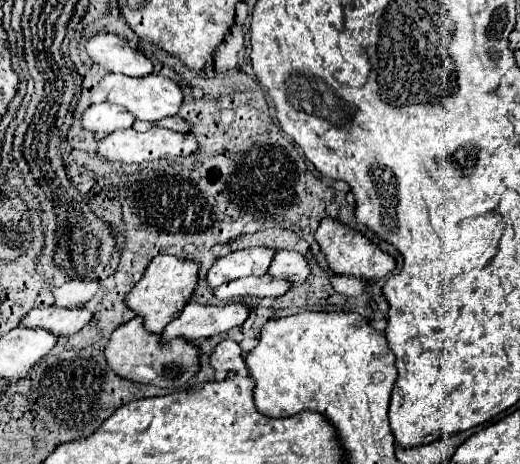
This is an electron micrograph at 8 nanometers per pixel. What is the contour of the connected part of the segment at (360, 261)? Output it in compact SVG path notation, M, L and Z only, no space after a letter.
M323 219L319 229L315 231L315 241L321 247L321 253L327 259L327 265L333 273L337 275L349 275L349 277L361 277L367 279L367 283L375 283L381 277L389 275L395 269L395 259L387 253L383 253L381 249L377 249L377 245L373 245L369 239L365 239L361 233L357 233L355 229L335 221L335 219Z

